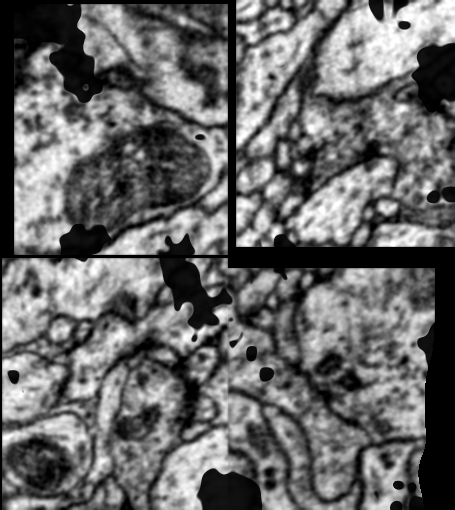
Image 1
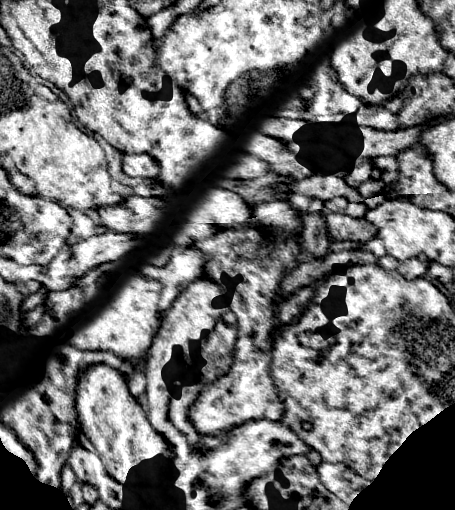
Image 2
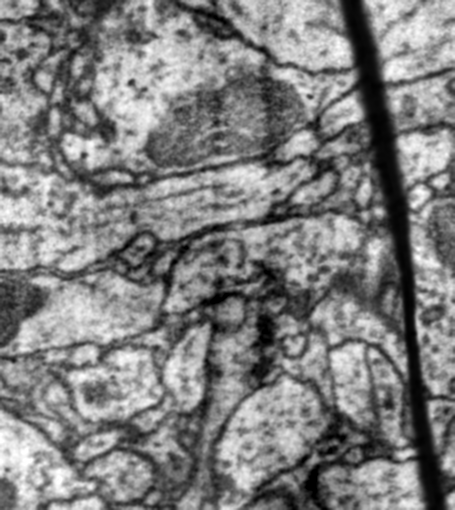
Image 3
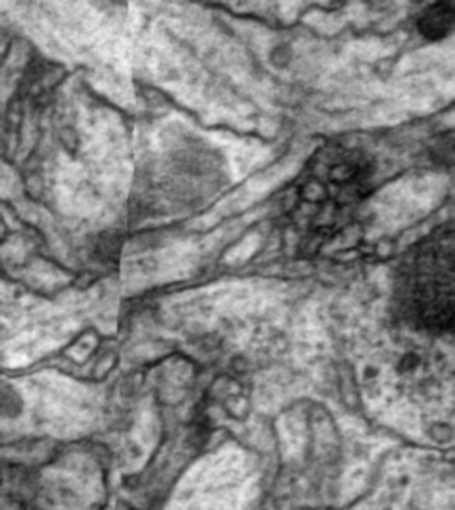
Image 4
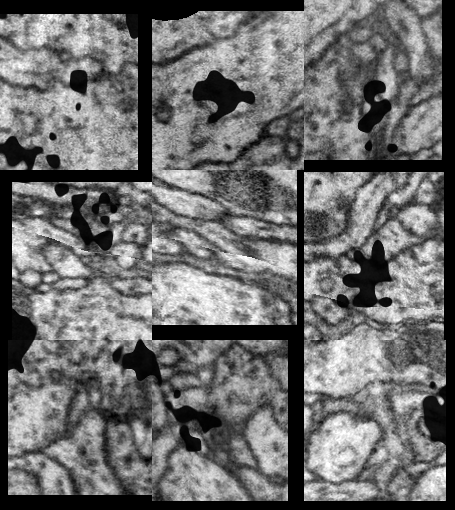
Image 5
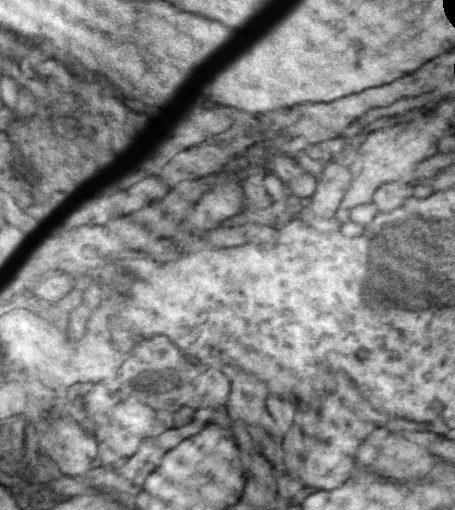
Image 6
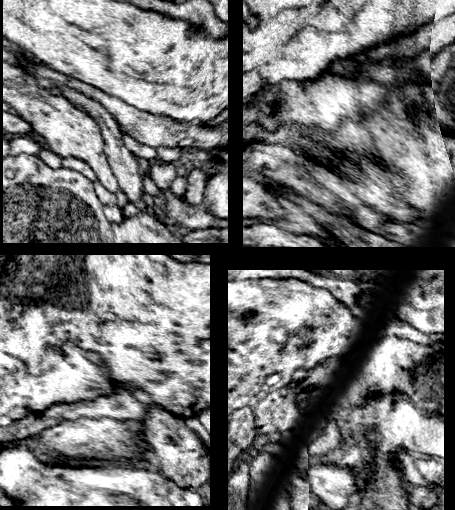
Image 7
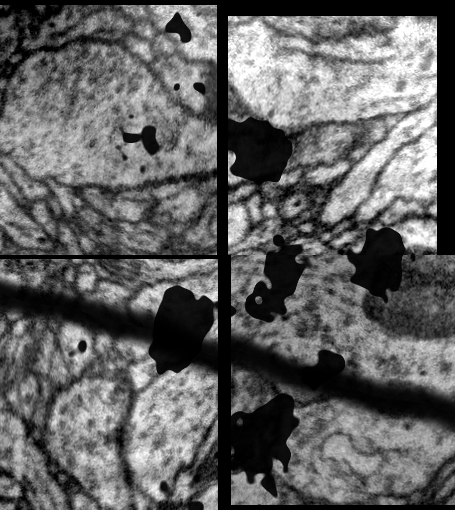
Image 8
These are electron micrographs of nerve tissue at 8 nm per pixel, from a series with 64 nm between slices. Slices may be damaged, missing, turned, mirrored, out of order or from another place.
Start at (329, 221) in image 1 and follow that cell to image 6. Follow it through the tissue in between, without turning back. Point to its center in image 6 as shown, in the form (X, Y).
(391, 154)

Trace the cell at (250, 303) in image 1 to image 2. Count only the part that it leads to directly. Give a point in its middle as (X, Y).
(342, 228)

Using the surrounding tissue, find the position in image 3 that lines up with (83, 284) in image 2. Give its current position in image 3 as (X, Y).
(205, 384)

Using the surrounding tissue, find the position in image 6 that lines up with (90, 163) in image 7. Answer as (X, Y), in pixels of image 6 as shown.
(380, 182)

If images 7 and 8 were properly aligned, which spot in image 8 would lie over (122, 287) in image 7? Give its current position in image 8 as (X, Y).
(331, 273)

